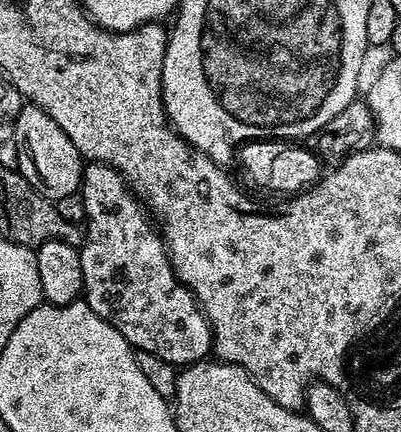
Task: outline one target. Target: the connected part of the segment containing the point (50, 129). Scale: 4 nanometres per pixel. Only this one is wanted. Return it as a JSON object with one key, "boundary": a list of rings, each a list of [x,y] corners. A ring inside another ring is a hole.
{"boundary":[[[24,105],[16,117],[16,149],[18,165],[16,170],[31,183],[39,194],[53,201],[75,194],[82,185],[84,160],[76,145],[68,141],[68,133],[44,113],[44,109]]]}

